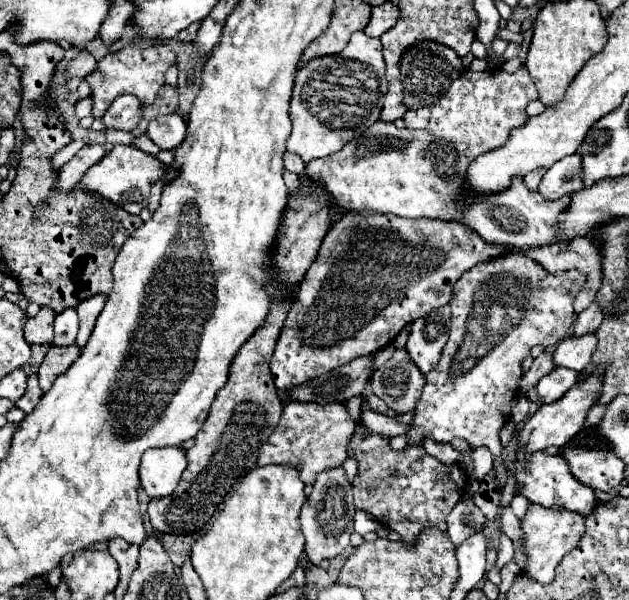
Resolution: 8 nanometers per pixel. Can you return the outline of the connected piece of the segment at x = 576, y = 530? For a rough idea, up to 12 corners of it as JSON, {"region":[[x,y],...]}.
{"region":[[532,503],[522,529],[524,571],[554,579],[562,557],[578,545],[584,517]]}

